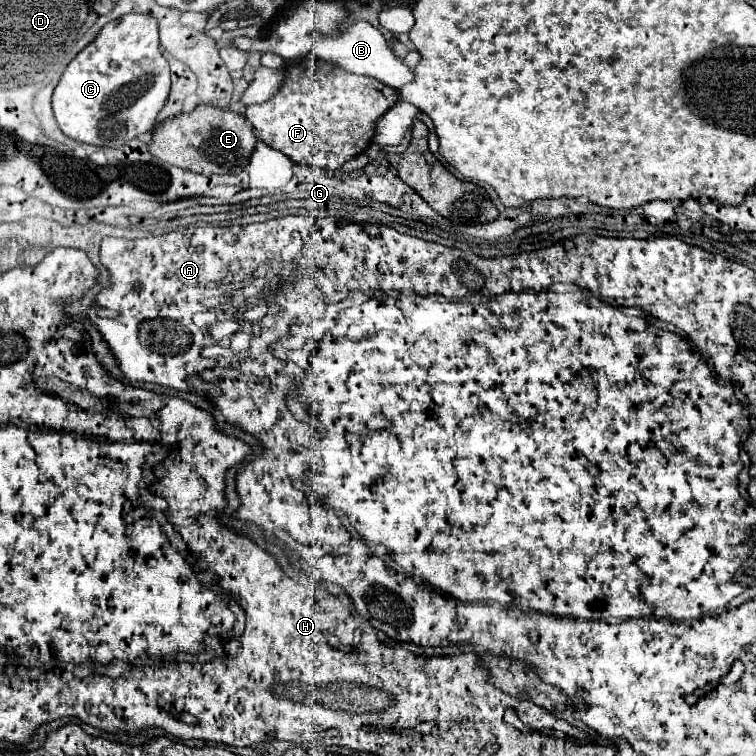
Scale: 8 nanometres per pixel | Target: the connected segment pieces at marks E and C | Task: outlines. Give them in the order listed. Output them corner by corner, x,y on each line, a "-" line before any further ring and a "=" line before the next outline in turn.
196,105
194,111
168,117
160,123
148,143
148,151
160,161
184,167
192,173
242,173
256,141
254,127
242,113
214,105
=
128,13
106,23
96,39
70,61
58,87
54,89
52,107
62,133
70,139
90,145
118,147
140,133
150,131
170,93
170,67
158,47
158,21
146,13

